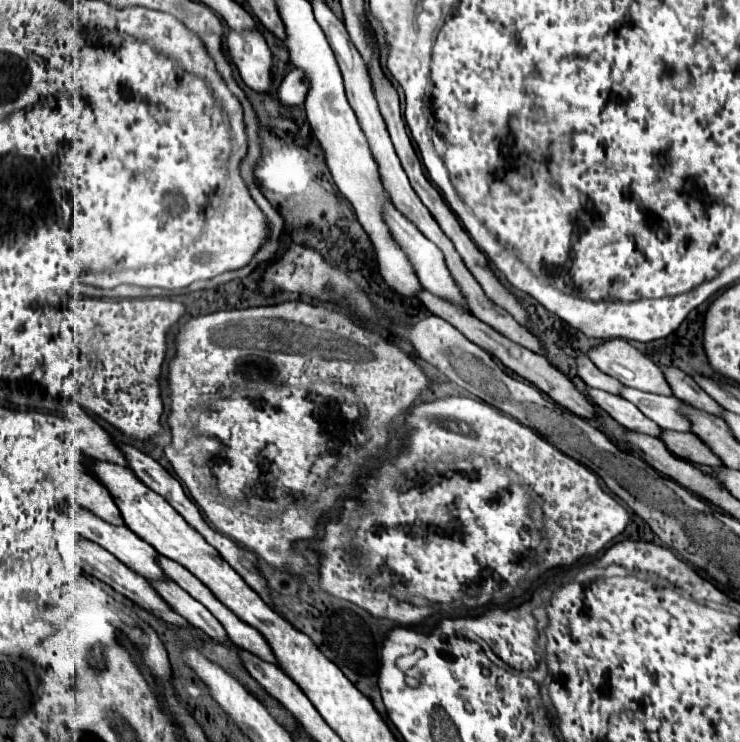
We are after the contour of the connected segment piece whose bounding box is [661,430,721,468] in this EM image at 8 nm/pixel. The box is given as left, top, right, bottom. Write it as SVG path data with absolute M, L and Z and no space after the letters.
M665 430L661 440L665 442L665 446L679 458L689 460L693 464L705 464L711 468L721 466L721 458L693 432L673 432L673 430Z

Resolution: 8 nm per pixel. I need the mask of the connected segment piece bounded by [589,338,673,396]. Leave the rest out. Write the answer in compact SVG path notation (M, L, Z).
M615 338L607 340L589 350L591 362L609 376L617 376L625 386L643 392L671 396L671 386L667 384L661 368L651 362L645 354L633 348L629 342Z

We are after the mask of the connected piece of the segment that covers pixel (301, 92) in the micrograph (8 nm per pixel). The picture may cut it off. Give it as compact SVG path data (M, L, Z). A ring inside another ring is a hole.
M299 68L291 70L283 84L279 86L279 100L287 106L299 106L305 102L305 96L309 92L309 78Z

